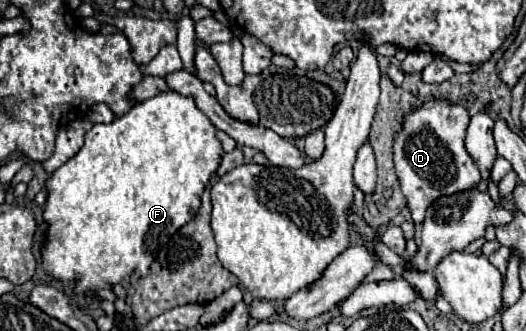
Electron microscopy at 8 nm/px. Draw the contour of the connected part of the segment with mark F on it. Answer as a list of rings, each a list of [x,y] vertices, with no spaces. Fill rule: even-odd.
[[[163,92],[163,94],[157,94],[155,98],[151,100],[145,100],[145,102],[139,102],[135,104],[129,114],[121,116],[121,118],[115,118],[111,124],[95,124],[87,134],[85,134],[85,144],[83,148],[73,156],[69,158],[63,166],[59,166],[49,178],[47,178],[47,202],[45,202],[45,210],[43,210],[43,220],[45,220],[45,240],[41,244],[41,258],[43,258],[43,270],[45,274],[57,278],[63,286],[67,286],[73,294],[79,294],[79,296],[87,296],[87,298],[97,298],[91,290],[97,290],[97,288],[111,288],[115,284],[121,284],[121,286],[131,286],[135,284],[135,280],[147,276],[149,272],[149,266],[153,264],[159,248],[169,242],[169,238],[183,226],[187,224],[195,212],[199,210],[201,206],[201,194],[203,194],[203,188],[207,186],[209,178],[215,174],[215,170],[219,168],[219,160],[221,160],[221,142],[217,140],[215,136],[215,126],[211,124],[211,120],[195,106],[193,98],[187,98],[187,96],[181,96],[177,92]]]

